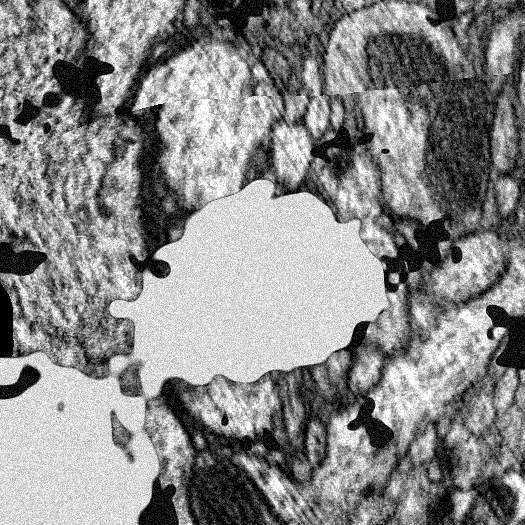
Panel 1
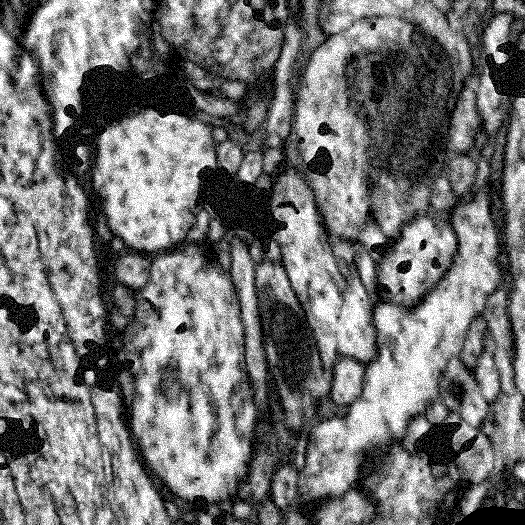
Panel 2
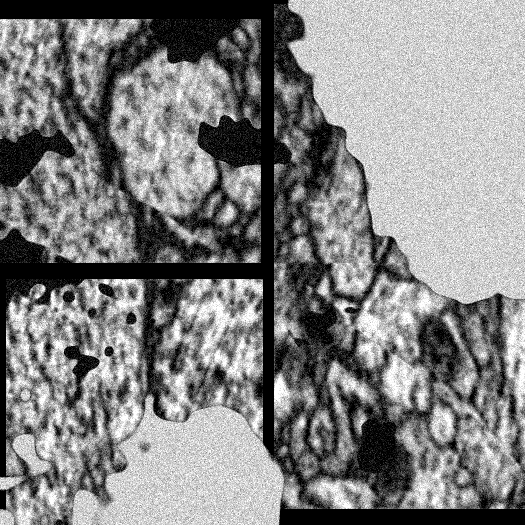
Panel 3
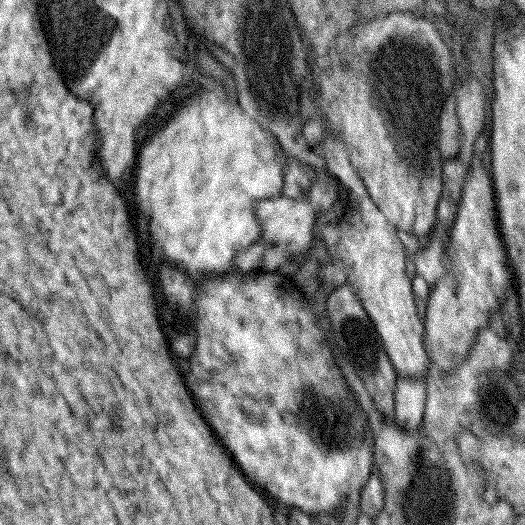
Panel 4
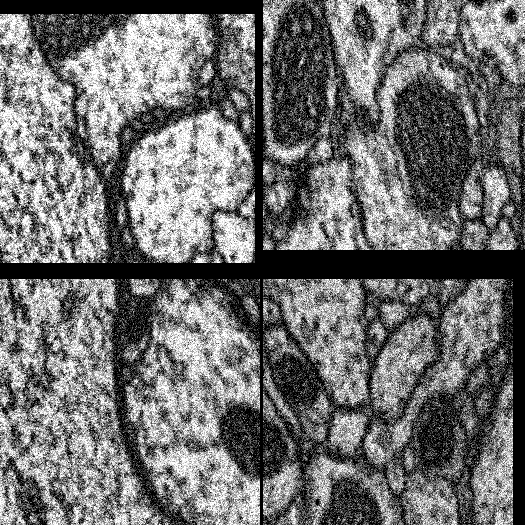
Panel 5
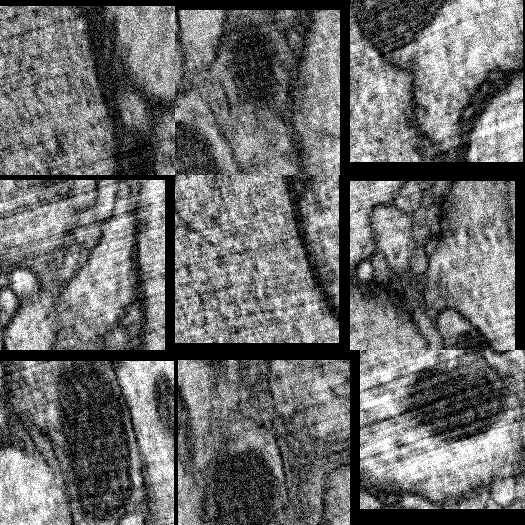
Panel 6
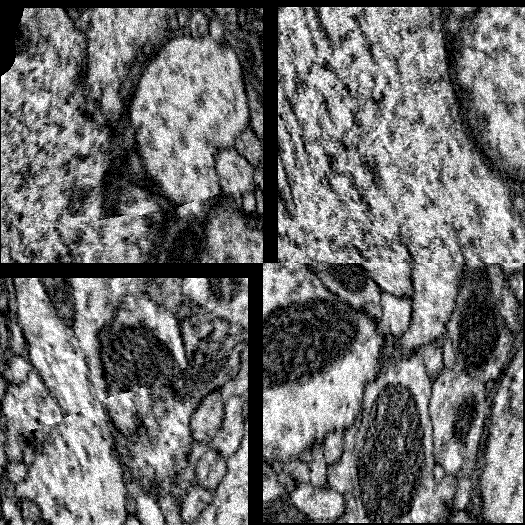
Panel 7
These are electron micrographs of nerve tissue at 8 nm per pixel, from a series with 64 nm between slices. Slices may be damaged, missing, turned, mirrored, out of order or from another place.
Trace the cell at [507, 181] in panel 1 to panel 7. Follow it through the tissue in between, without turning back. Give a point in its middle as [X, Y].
[210, 471]

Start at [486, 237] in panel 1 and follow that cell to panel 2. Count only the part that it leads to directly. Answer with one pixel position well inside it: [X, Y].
[420, 261]

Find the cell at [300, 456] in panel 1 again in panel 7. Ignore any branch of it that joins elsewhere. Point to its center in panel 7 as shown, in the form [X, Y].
[319, 472]

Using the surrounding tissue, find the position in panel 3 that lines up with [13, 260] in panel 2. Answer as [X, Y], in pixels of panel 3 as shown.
[59, 239]

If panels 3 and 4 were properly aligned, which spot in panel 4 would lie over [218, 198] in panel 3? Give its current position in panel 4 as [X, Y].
[266, 245]

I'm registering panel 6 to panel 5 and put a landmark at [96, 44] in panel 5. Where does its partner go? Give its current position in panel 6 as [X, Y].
[433, 22]

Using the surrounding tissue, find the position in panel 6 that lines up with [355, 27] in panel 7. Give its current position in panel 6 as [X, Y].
[210, 193]

